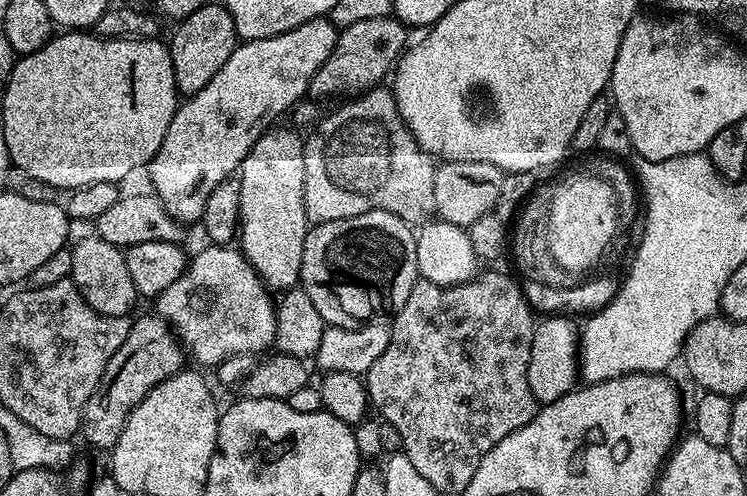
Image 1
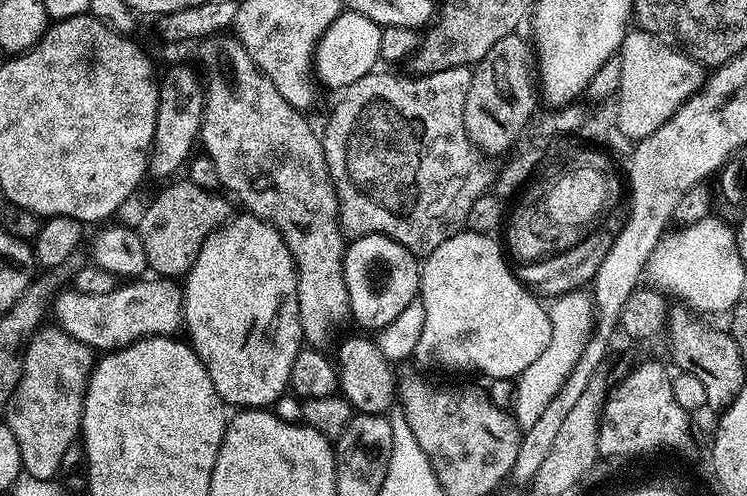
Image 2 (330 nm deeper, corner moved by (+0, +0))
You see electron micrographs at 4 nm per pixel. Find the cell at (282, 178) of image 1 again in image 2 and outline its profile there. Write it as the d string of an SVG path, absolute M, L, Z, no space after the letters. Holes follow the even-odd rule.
M251 214L233 215L232 219L219 232L214 233L210 238L206 238L202 250L198 250L196 260L192 263L192 269L183 277L182 295L184 297L182 328L185 333L188 331L188 336L186 335L187 343L195 350L198 358L206 366L206 370L210 374L210 382L214 382L214 390L218 390L218 394L223 398L225 405L232 407L233 404L233 409L236 410L250 408L264 410L275 405L279 396L283 396L289 391L290 366L294 366L294 358L298 358L301 347L305 343L302 322L298 318L296 264L292 260L292 255L282 238L282 234L278 234L278 230L274 230L274 226L270 226L265 220L260 220L257 216Z

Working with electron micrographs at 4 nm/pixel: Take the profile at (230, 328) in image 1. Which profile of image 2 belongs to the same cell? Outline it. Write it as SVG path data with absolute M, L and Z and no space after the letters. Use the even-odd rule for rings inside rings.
M140 278L118 286L110 294L82 294L75 290L60 290L55 293L50 304L50 312L56 315L55 323L66 334L78 338L86 347L93 350L115 350L124 348L135 340L145 340L147 336L172 336L179 333L184 319L184 297L175 283L164 278Z

